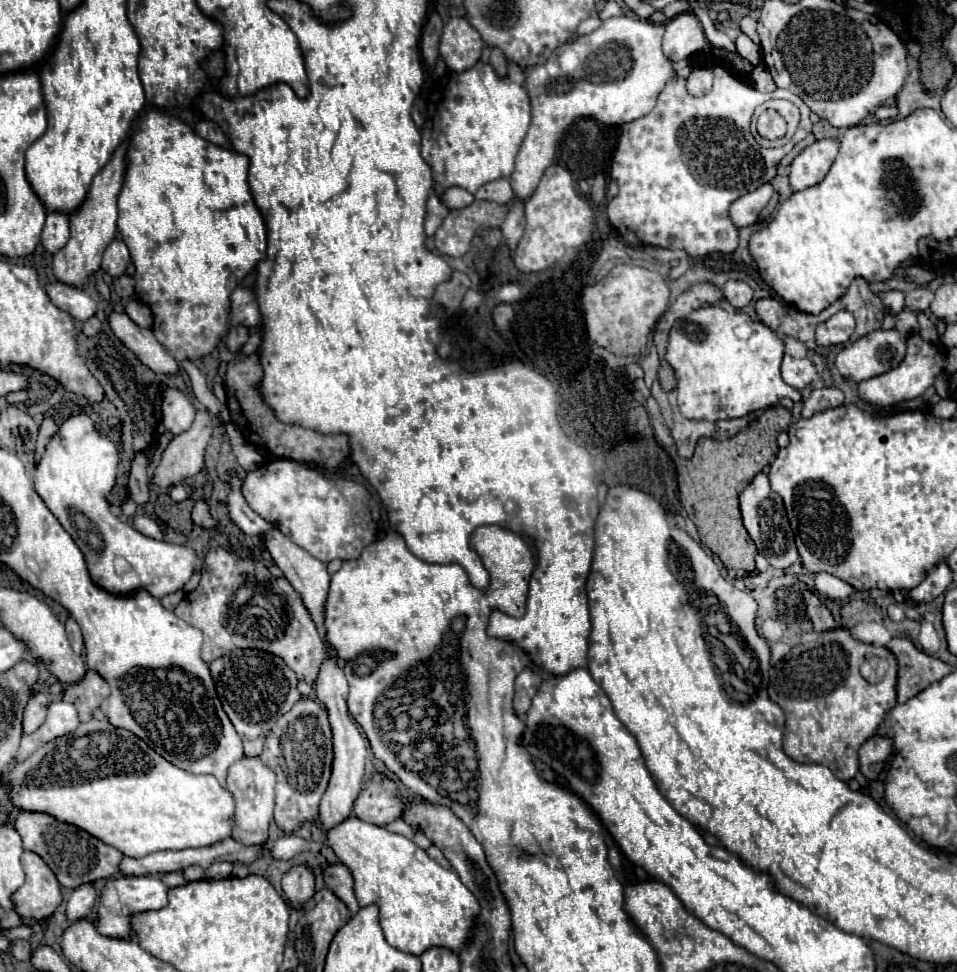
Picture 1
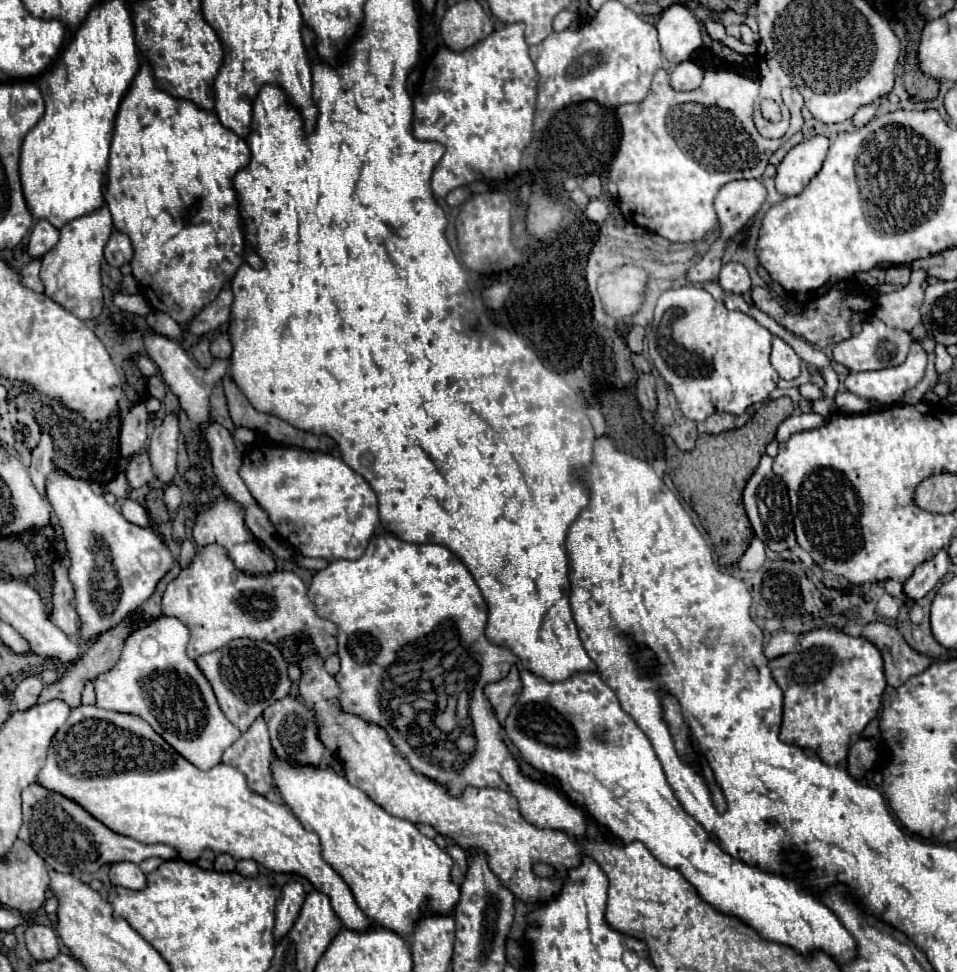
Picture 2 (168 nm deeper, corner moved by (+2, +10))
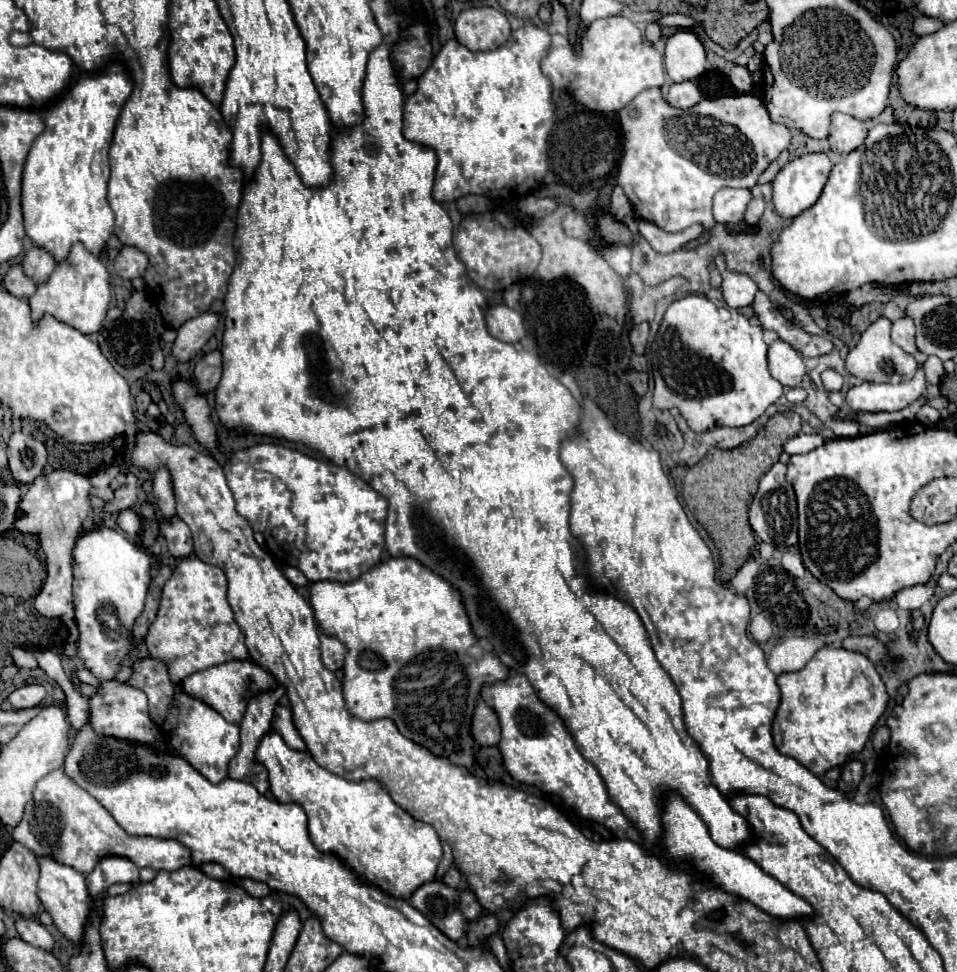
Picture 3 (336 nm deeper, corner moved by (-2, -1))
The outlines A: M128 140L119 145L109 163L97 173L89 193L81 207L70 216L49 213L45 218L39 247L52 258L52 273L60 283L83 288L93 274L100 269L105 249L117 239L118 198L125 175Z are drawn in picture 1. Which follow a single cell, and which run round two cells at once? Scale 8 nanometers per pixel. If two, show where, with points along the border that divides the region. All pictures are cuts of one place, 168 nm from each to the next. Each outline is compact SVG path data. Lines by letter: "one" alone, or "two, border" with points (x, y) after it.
A: two, border (69, 216), (68, 239), (53, 254)

